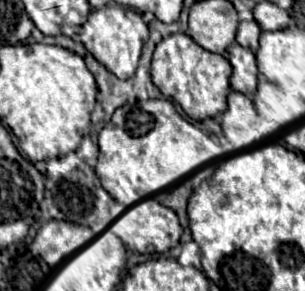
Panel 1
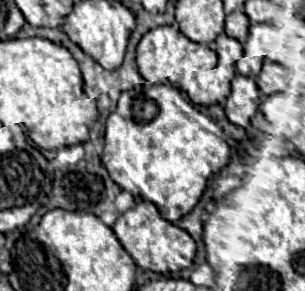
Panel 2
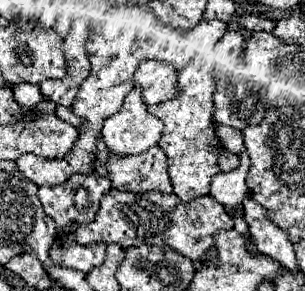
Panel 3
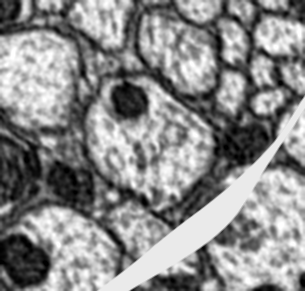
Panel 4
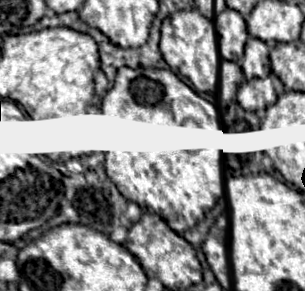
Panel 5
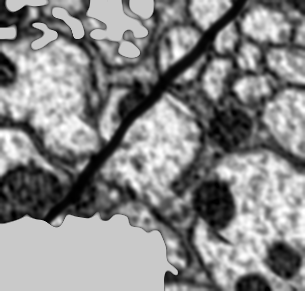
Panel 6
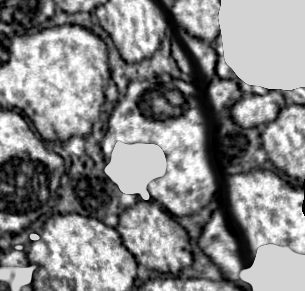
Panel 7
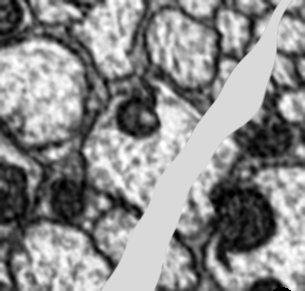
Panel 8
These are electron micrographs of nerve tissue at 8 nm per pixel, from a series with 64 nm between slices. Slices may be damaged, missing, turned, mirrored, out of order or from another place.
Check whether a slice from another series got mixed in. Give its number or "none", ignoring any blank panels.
3

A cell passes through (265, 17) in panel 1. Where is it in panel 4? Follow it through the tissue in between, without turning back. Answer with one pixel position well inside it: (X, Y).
(269, 0)

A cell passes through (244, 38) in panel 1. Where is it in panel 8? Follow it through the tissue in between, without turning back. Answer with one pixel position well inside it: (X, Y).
(249, 3)

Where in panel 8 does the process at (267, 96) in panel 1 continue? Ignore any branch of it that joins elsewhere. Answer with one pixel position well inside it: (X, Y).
(282, 67)

